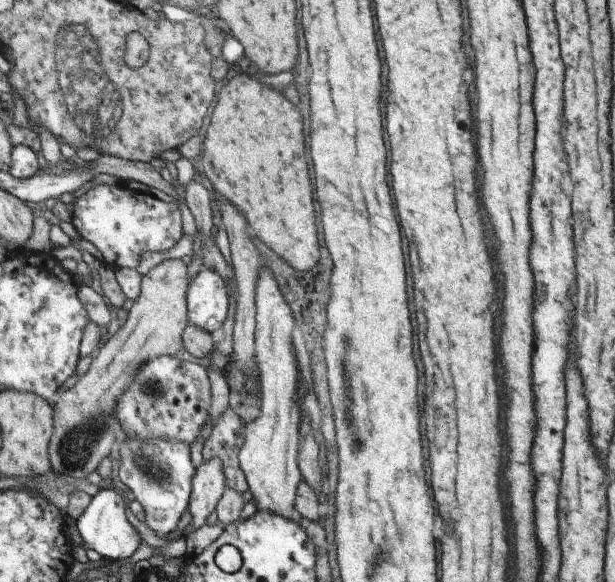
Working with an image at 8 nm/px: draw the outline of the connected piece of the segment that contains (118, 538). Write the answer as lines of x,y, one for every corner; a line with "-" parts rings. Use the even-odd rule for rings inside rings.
99,490
92,496
91,504
81,518
75,519
77,531
84,548
97,552
101,558
105,556
131,556
141,546
141,536
135,526
127,520
128,502
118,490
-
126,504
126,506
125,506

